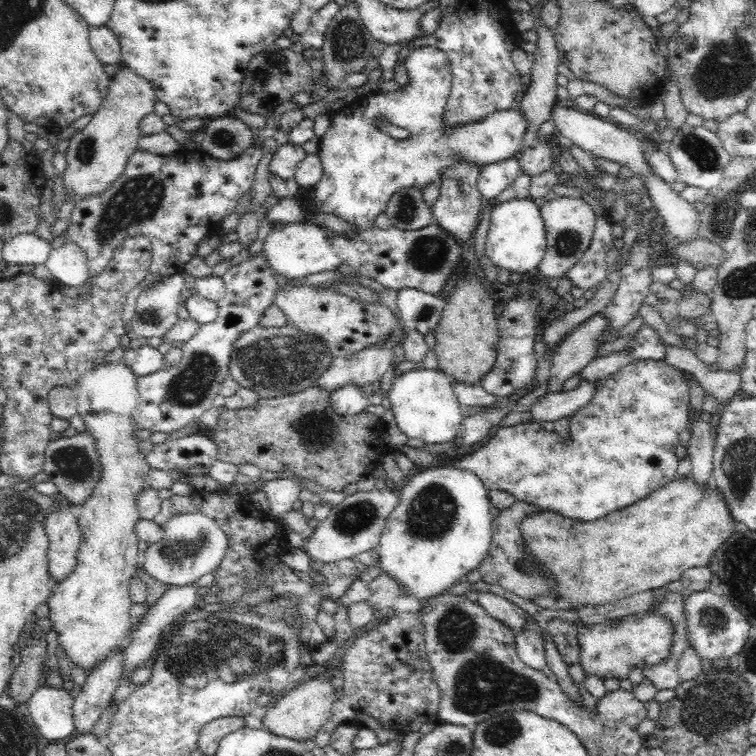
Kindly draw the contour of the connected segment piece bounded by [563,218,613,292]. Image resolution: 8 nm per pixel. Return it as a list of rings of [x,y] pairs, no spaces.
[[[598,218],[588,251],[563,277],[572,283],[572,287],[578,287],[585,292],[597,288],[609,272],[609,267],[604,260],[612,246],[611,224],[608,224],[604,218]]]

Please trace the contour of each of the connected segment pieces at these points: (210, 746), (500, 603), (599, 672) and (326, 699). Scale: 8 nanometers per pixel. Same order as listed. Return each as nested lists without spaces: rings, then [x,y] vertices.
[[[228,717],[212,720],[208,722],[197,740],[197,747],[204,755],[216,755],[217,749],[220,746],[220,740],[236,730],[248,728],[247,724],[242,717]]]
[[[489,590],[478,591],[478,602],[490,616],[501,620],[515,633],[520,632],[522,626],[526,624],[524,610],[498,593]]]
[[[642,614],[628,615],[617,627],[608,625],[592,625],[590,629],[579,626],[580,666],[585,674],[595,674],[600,679],[617,678],[624,680],[630,672],[630,664],[640,667],[645,664],[656,664],[664,656],[668,656],[668,648],[673,641],[672,625],[668,619]]]
[[[313,677],[302,682],[293,690],[284,693],[280,699],[274,701],[267,707],[264,714],[264,729],[276,736],[284,736],[296,741],[314,739],[320,728],[332,716],[332,708],[337,698],[337,690],[332,680]]]

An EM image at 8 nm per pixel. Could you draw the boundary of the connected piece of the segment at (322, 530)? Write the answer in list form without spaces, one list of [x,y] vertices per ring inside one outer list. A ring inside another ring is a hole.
[[[374,489],[372,492],[348,495],[341,503],[332,506],[326,519],[320,521],[302,546],[310,562],[330,564],[378,549],[385,522],[394,506],[398,504],[398,496],[398,490],[385,489],[378,492]]]

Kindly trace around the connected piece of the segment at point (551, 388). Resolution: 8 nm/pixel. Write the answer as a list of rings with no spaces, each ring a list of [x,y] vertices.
[[[602,313],[578,325],[562,342],[558,352],[554,353],[553,363],[549,370],[546,393],[557,393],[563,390],[563,384],[579,373],[590,361],[598,357],[597,339],[602,330],[608,326]]]

